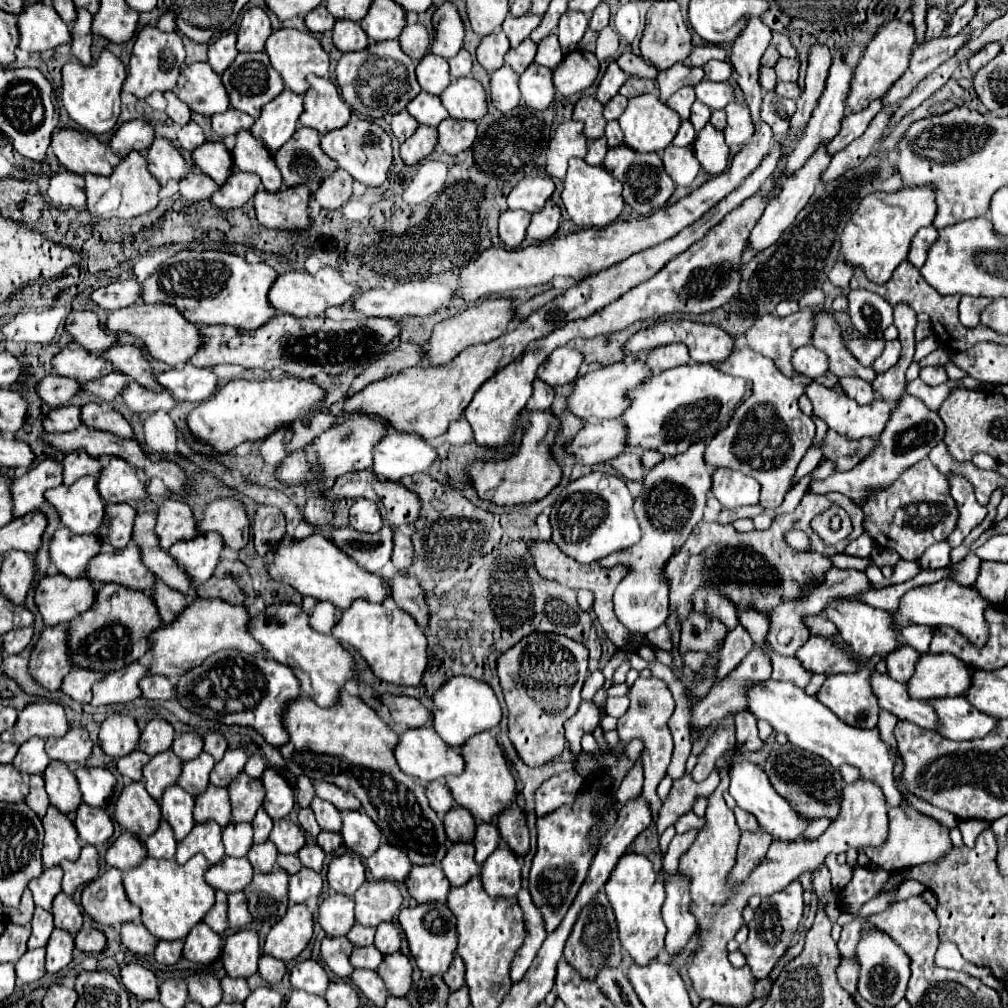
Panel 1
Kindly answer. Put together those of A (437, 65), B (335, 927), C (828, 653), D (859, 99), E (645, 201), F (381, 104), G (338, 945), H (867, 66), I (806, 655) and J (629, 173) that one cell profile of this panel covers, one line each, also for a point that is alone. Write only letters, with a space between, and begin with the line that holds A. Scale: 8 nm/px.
A
B
C I
D H
E J
F
G

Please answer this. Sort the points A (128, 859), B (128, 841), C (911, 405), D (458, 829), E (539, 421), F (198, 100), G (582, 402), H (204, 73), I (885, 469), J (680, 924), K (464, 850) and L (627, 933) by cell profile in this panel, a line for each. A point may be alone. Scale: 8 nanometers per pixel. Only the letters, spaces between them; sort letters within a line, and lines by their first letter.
A B
C I
D
E
F H
G
J
K
L

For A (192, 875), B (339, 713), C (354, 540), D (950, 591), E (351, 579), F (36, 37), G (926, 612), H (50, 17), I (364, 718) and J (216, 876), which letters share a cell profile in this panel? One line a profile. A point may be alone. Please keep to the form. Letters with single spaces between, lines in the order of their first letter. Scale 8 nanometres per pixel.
A
B I
C
D G
E
F H
J

